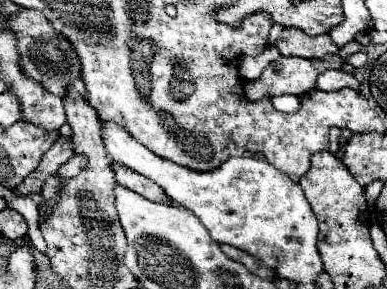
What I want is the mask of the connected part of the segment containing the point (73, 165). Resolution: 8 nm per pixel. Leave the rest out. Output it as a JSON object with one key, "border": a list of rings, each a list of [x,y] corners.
{"border":[[[75,154],[69,162],[65,162],[59,170],[57,170],[57,178],[59,178],[59,188],[63,186],[63,182],[65,180],[69,180],[69,178],[73,178],[73,176],[77,176],[83,168],[85,168],[85,164],[87,164],[87,160],[83,158],[83,156],[79,156],[79,154]]]}

